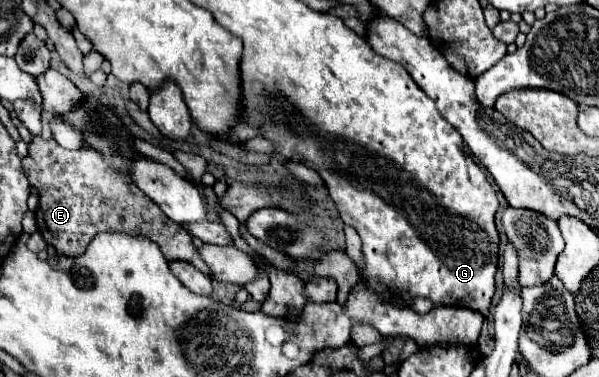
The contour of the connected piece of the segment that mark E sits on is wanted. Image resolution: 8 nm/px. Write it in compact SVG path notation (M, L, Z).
M84 95L84 99L68 111L68 123L84 137L86 145L82 149L64 149L54 137L44 141L40 135L32 135L28 155L22 159L22 169L30 185L40 193L36 225L42 237L62 255L82 255L88 241L100 231L142 233L160 245L168 261L188 261L202 273L210 273L192 243L192 235L170 221L162 209L136 187L130 173L122 171L130 169L138 159L132 135L122 119L108 105L100 103L100 99L96 109L96 97Z

